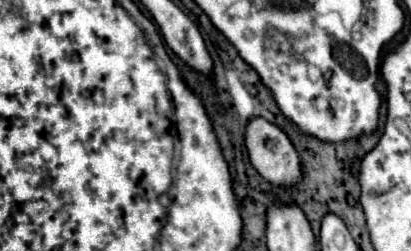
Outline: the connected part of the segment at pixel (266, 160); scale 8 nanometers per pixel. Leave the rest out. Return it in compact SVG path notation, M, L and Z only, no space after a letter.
M251 118L245 128L245 146L251 156L251 164L257 164L257 172L263 178L279 178L279 184L295 184L301 180L299 156L287 138L287 134L265 118Z

